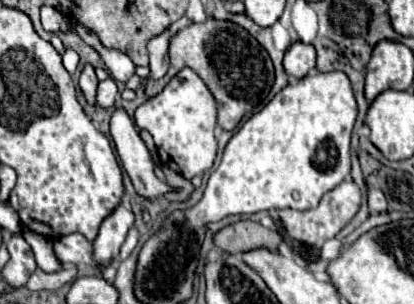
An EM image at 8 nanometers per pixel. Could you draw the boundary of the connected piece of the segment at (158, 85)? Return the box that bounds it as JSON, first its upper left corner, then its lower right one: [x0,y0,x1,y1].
[145,17,275,131]

